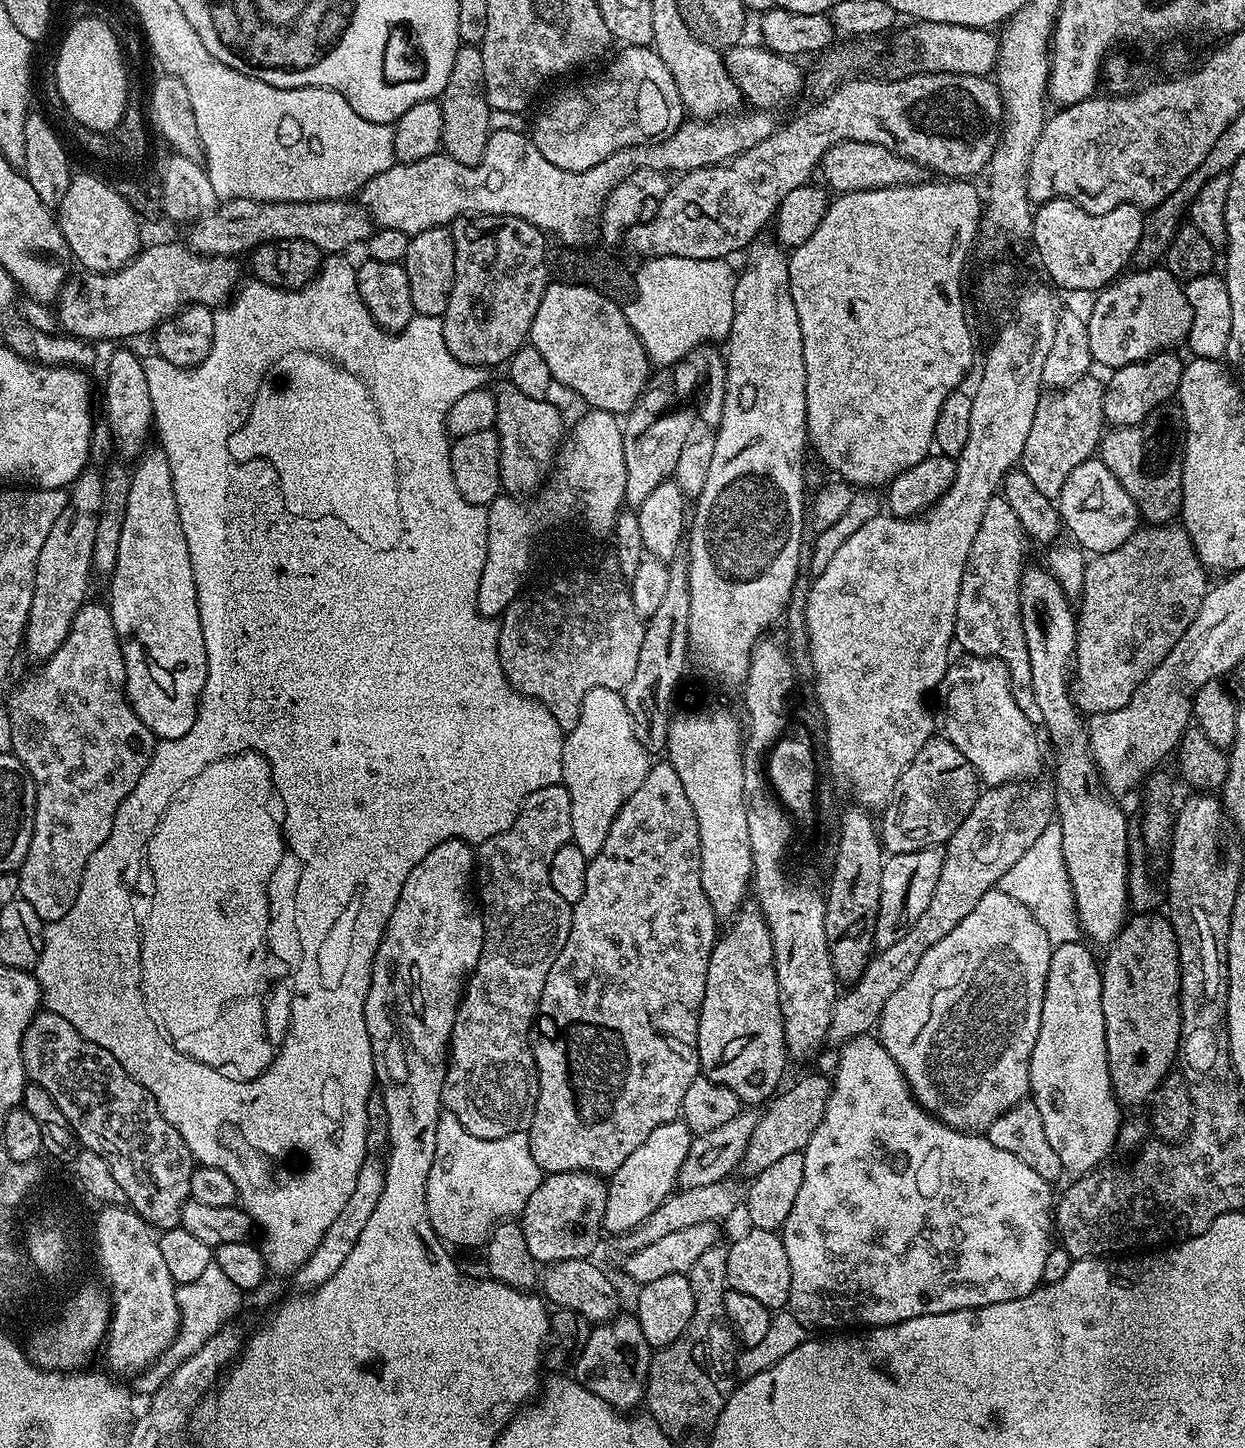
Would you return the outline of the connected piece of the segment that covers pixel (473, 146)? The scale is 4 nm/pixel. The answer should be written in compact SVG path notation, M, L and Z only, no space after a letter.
M461 46L457 50L454 66L450 70L450 78L444 87L444 95L439 101L439 106L442 110L443 151L458 162L475 166L484 156L492 126L479 47Z

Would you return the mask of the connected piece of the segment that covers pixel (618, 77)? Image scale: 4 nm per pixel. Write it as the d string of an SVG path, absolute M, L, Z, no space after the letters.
M628 46L623 51L597 84L592 84L573 96L562 97L537 118L536 129L531 129L530 135L538 150L542 150L542 158L546 158L546 162L554 162L554 166L571 172L590 170L596 165L598 157L603 158L622 148L647 146L661 138L672 136L685 123L686 109L678 94L678 86L674 86L674 78L670 70L666 70L666 62L662 62L655 48Z

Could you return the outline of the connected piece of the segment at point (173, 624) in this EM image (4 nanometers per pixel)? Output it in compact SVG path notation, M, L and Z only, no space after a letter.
M155 451L131 473L122 538L118 538L118 562L110 573L113 592L110 611L117 633L127 638L132 632L148 659L148 680L133 679L130 684L133 710L153 736L177 740L196 721L208 659L172 471L164 452Z

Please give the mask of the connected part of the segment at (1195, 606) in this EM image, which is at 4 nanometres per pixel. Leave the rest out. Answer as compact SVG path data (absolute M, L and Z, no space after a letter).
M1169 522L1163 526L1137 527L1135 534L1126 542L1122 542L1122 546L1118 546L1118 550L1110 550L1109 552L1093 555L1087 561L1084 569L1084 591L1078 600L1074 679L1070 684L1072 702L1081 713L1099 714L1101 712L1113 712L1114 710L1122 710L1127 706L1132 695L1138 690L1138 686L1144 684L1144 679L1159 666L1162 658L1166 658L1166 654L1170 654L1170 650L1178 642L1178 638L1182 638L1182 634L1194 622L1194 618L1204 601L1204 596L1208 593L1210 587L1207 575L1209 576L1209 573L1206 571L1204 563L1200 561L1200 556L1192 544L1192 539L1188 536L1188 531L1176 522Z

